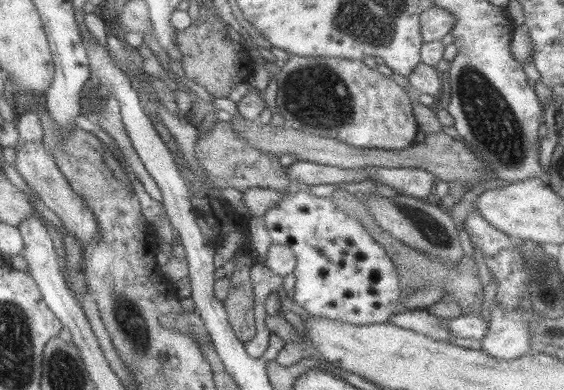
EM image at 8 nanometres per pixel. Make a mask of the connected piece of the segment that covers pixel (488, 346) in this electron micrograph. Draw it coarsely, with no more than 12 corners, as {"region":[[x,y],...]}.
{"region":[[494,303],[479,350],[498,361],[529,353],[525,310]]}

